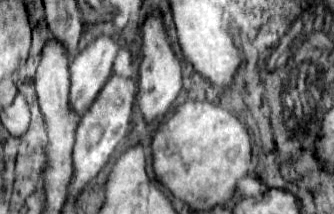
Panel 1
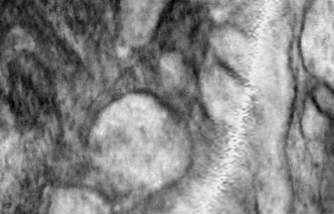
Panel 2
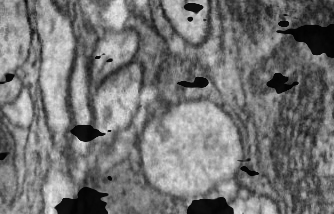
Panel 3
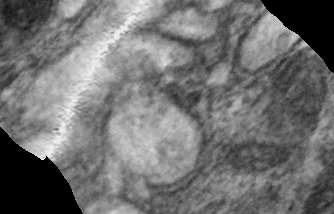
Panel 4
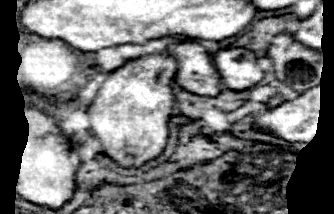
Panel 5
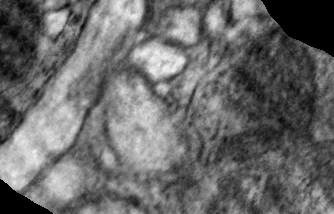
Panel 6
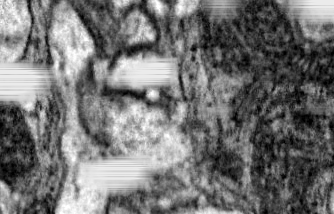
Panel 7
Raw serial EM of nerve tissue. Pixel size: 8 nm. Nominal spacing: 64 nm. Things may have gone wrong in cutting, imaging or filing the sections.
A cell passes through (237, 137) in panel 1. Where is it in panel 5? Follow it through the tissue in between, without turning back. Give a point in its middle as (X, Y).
(130, 113)

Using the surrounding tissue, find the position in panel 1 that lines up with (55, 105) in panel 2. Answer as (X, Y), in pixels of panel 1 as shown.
(280, 113)

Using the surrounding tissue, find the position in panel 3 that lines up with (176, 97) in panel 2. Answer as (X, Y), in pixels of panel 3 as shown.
(159, 105)

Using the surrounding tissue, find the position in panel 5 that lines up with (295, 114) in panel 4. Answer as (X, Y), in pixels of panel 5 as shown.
(253, 197)

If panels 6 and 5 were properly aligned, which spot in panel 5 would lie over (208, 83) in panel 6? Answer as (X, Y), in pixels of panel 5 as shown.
(210, 127)

